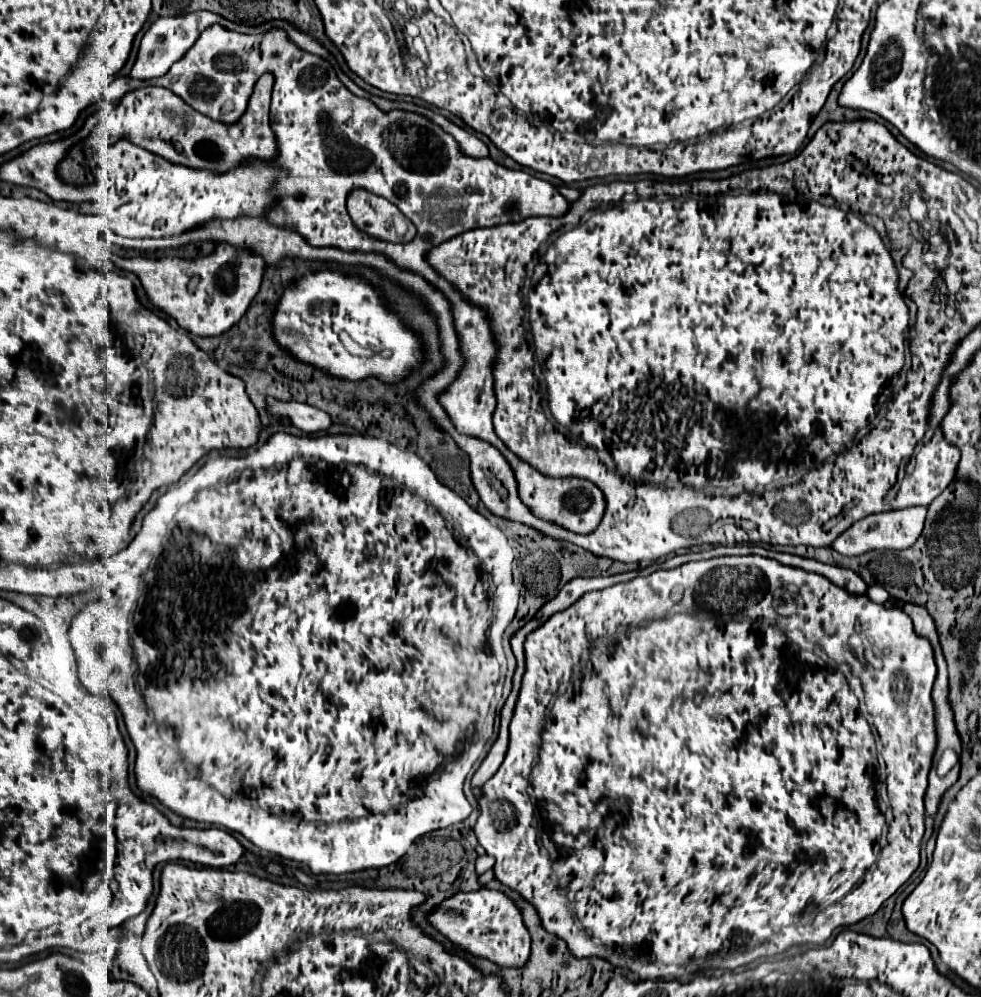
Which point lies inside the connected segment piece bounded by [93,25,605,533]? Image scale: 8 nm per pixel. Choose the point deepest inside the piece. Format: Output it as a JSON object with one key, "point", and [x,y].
{"point":[333,142]}

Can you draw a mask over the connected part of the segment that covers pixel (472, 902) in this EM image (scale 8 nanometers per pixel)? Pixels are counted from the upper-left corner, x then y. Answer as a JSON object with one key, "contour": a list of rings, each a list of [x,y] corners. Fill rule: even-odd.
{"contour":[[[479,889],[473,893],[457,893],[451,899],[445,899],[435,913],[429,915],[429,921],[439,929],[451,943],[477,955],[487,957],[503,967],[517,967],[529,959],[529,931],[523,923],[521,911],[515,903],[501,891]]]}

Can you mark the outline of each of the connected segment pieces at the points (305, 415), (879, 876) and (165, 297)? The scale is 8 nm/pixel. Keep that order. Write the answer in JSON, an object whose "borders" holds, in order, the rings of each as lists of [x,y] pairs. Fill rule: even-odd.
{"borders":[[[[271,401],[271,415],[275,419],[279,417],[289,417],[291,423],[305,431],[305,433],[317,433],[317,431],[327,431],[331,427],[331,417],[307,403],[281,403],[281,401]]],[[[747,555],[747,557],[715,557],[715,559],[709,559],[709,561],[693,561],[693,563],[685,563],[685,565],[681,565],[681,567],[677,567],[677,569],[671,569],[671,571],[655,571],[655,573],[651,573],[651,575],[647,575],[647,577],[635,577],[635,579],[633,579],[633,581],[627,581],[627,583],[617,583],[617,585],[613,585],[613,587],[607,587],[607,589],[603,589],[603,591],[591,591],[591,593],[587,593],[587,595],[583,595],[583,597],[581,597],[581,599],[579,599],[579,601],[575,601],[575,603],[573,603],[573,605],[571,605],[571,607],[569,607],[569,609],[565,609],[565,611],[559,611],[559,613],[555,613],[555,615],[551,615],[551,617],[549,617],[549,619],[547,619],[547,621],[545,621],[545,623],[543,623],[543,625],[541,625],[541,627],[539,627],[539,629],[535,629],[535,631],[533,631],[533,633],[529,633],[529,635],[527,635],[527,641],[525,641],[525,645],[529,645],[529,649],[527,649],[527,647],[525,647],[525,659],[526,659],[526,670],[525,670],[525,675],[523,675],[523,679],[522,679],[522,684],[521,684],[521,689],[520,689],[520,692],[519,692],[519,696],[518,696],[518,700],[517,700],[517,702],[516,702],[516,706],[515,706],[515,710],[514,710],[514,715],[513,715],[513,717],[512,717],[512,720],[511,720],[511,723],[510,723],[510,726],[509,726],[509,744],[508,744],[508,749],[507,749],[507,753],[506,753],[506,755],[505,755],[505,759],[504,759],[504,761],[503,761],[503,763],[501,763],[501,767],[499,767],[499,771],[497,771],[497,773],[495,773],[495,775],[493,775],[493,777],[491,777],[491,781],[489,781],[489,783],[485,783],[485,785],[483,785],[483,795],[481,795],[481,797],[479,797],[479,807],[481,807],[481,815],[479,815],[479,819],[477,819],[477,823],[475,823],[475,827],[473,827],[473,831],[475,831],[475,837],[477,837],[477,841],[479,841],[479,845],[481,845],[481,847],[483,847],[483,849],[485,849],[485,851],[487,851],[487,855],[491,855],[491,857],[495,857],[495,865],[493,865],[493,871],[495,871],[495,879],[499,879],[499,881],[501,881],[501,883],[503,883],[503,885],[507,885],[507,887],[511,887],[511,889],[515,889],[515,891],[519,891],[519,893],[521,893],[521,895],[523,895],[523,897],[525,897],[525,899],[527,899],[527,901],[529,901],[529,903],[531,903],[531,905],[533,905],[533,907],[535,907],[535,909],[537,909],[537,913],[539,913],[539,917],[541,917],[541,921],[543,921],[543,927],[545,927],[545,929],[547,929],[547,931],[549,931],[549,933],[555,933],[555,935],[557,935],[557,937],[561,937],[561,939],[565,939],[565,941],[567,941],[567,947],[569,947],[569,949],[571,949],[571,953],[575,953],[575,955],[577,955],[577,957],[601,957],[601,959],[607,959],[607,961],[609,961],[609,963],[613,963],[613,965],[615,965],[615,967],[627,967],[627,969],[631,969],[631,971],[633,971],[633,973],[637,973],[637,975],[639,975],[639,977],[641,977],[641,979],[669,979],[669,975],[667,975],[667,973],[669,973],[669,969],[667,969],[667,967],[681,967],[681,971],[687,971],[687,973],[695,973],[695,971],[699,971],[699,969],[707,969],[707,967],[713,967],[713,969],[729,969],[729,971],[733,971],[733,969],[737,969],[737,967],[747,967],[747,966],[750,966],[750,965],[751,965],[751,964],[753,964],[753,963],[754,963],[754,962],[755,962],[755,961],[757,961],[757,960],[760,960],[760,959],[761,959],[761,957],[771,957],[771,955],[779,955],[779,953],[783,953],[783,949],[789,949],[789,947],[791,947],[791,945],[805,945],[805,943],[813,943],[813,945],[823,945],[823,943],[825,943],[825,941],[827,941],[827,939],[829,939],[829,937],[831,937],[831,933],[833,933],[833,931],[835,931],[835,929],[837,929],[837,927],[841,927],[841,925],[853,925],[853,923],[857,923],[857,921],[861,921],[861,919],[865,919],[865,917],[869,917],[869,915],[873,915],[873,913],[875,913],[875,911],[877,911],[877,909],[879,909],[879,907],[881,907],[881,905],[883,905],[883,903],[885,903],[885,901],[887,901],[887,899],[889,899],[889,897],[891,897],[891,895],[893,895],[893,893],[895,893],[895,892],[896,892],[896,891],[897,891],[897,889],[899,889],[899,887],[901,887],[901,885],[903,885],[903,883],[905,883],[905,881],[907,881],[907,879],[909,879],[909,877],[911,877],[911,875],[913,875],[913,871],[915,871],[915,869],[917,869],[917,867],[919,867],[919,863],[920,863],[920,848],[921,848],[921,844],[922,844],[922,840],[923,840],[923,836],[924,836],[924,832],[925,832],[925,803],[924,803],[924,797],[925,797],[925,789],[927,789],[927,787],[928,787],[928,774],[929,774],[929,769],[931,769],[931,761],[933,761],[933,753],[935,753],[935,749],[937,749],[937,731],[935,731],[935,705],[933,705],[933,699],[931,699],[931,687],[933,687],[933,681],[935,681],[935,675],[937,675],[937,667],[935,667],[935,659],[933,659],[933,649],[931,649],[931,643],[929,643],[929,641],[927,641],[927,639],[923,639],[923,637],[919,637],[919,635],[915,635],[915,631],[913,631],[913,625],[911,625],[911,619],[909,619],[909,617],[907,617],[907,615],[905,615],[905,613],[903,613],[903,611],[901,611],[901,609],[885,609],[885,607],[883,607],[883,605],[879,605],[879,603],[873,603],[873,601],[871,601],[871,599],[869,599],[869,597],[851,597],[851,595],[849,595],[849,593],[843,593],[843,589],[839,589],[839,587],[837,587],[837,585],[831,585],[831,581],[827,581],[827,579],[825,579],[825,577],[823,577],[823,575],[817,575],[817,573],[807,573],[807,571],[803,571],[803,569],[793,569],[793,567],[787,567],[787,565],[781,565],[781,563],[777,563],[777,561],[775,561],[775,559],[765,559],[765,557],[759,557],[759,555]],[[795,583],[797,583],[797,599],[799,599],[799,603],[797,603],[797,607],[795,607],[795,611],[793,611],[793,613],[789,613],[789,615],[779,615],[779,613],[777,613],[777,609],[775,609],[775,595],[773,595],[773,591],[781,591],[781,589],[789,589],[789,585],[795,585]],[[757,619],[763,619],[763,621],[767,621],[767,623],[773,623],[773,619],[775,619],[775,625],[779,625],[779,627],[775,627],[775,625],[765,625],[765,623],[759,623],[759,621],[757,621]],[[781,629],[783,629],[783,631],[791,631],[791,629],[799,629],[799,631],[803,631],[803,635],[805,635],[805,637],[807,637],[807,639],[809,639],[809,641],[813,641],[813,643],[815,643],[815,646],[806,646],[806,651],[801,651],[801,649],[795,649],[795,647],[793,647],[793,645],[791,645],[791,643],[789,643],[789,639],[787,639],[787,637],[785,637],[785,633],[783,633],[783,631],[781,631]],[[851,635],[859,635],[859,637],[861,637],[861,647],[853,647],[853,645],[851,645]],[[825,653],[827,653],[827,655],[829,655],[829,657],[831,657],[831,659],[833,659],[833,661],[835,661],[835,663],[847,663],[847,664],[842,664],[842,665],[841,665],[841,667],[840,667],[840,668],[841,668],[841,672],[842,672],[842,673],[843,673],[843,674],[844,674],[844,675],[845,675],[845,676],[846,676],[846,678],[847,678],[847,679],[845,679],[845,677],[843,677],[843,675],[841,675],[841,673],[839,673],[839,671],[835,671],[835,669],[831,669],[831,667],[827,667],[827,665],[825,665],[825,663],[823,663],[823,661],[821,661],[821,656],[823,656],[823,657],[824,657],[824,656],[825,656]],[[847,680],[848,680],[848,682],[849,682],[849,683],[850,683],[850,686],[851,686],[851,688],[852,688],[852,687],[853,687],[853,690],[854,690],[854,694],[855,694],[855,695],[856,695],[856,696],[857,696],[857,697],[858,697],[858,699],[859,699],[859,700],[864,700],[864,698],[863,698],[863,696],[864,696],[864,695],[865,695],[865,705],[867,705],[867,713],[866,713],[866,712],[862,712],[862,711],[861,711],[861,713],[859,713],[859,701],[857,701],[857,697],[855,697],[855,695],[853,695],[853,691],[851,691],[851,689],[849,689],[849,683],[847,683]],[[869,727],[873,727],[873,729],[875,729],[875,731],[877,731],[877,735],[878,735],[878,741],[879,741],[879,744],[880,744],[880,749],[879,749],[879,752],[880,752],[880,754],[881,754],[881,757],[883,757],[883,761],[885,761],[885,765],[887,765],[887,791],[889,791],[889,803],[890,803],[890,806],[891,806],[891,808],[892,808],[892,812],[893,812],[893,821],[891,821],[891,825],[889,825],[889,833],[887,833],[887,841],[889,841],[889,843],[887,843],[887,849],[883,849],[883,853],[881,853],[881,850],[882,850],[882,847],[879,847],[879,837],[881,837],[881,831],[883,831],[883,829],[884,829],[884,828],[885,828],[885,826],[886,826],[886,819],[885,819],[885,813],[886,813],[886,811],[887,811],[887,808],[888,808],[888,805],[887,805],[887,804],[886,804],[886,803],[885,803],[885,802],[884,802],[884,801],[883,801],[883,800],[877,800],[877,795],[875,795],[875,794],[876,794],[876,792],[875,792],[875,767],[877,767],[877,747],[875,747],[875,737],[873,737],[873,733],[871,733],[871,729],[869,729]],[[537,743],[539,743],[539,759],[541,759],[541,761],[539,761],[539,759],[537,759],[537,763],[541,763],[541,765],[539,765],[539,767],[533,767],[533,771],[531,771],[531,765],[533,765],[533,761],[535,761],[535,757],[537,757]],[[561,859],[563,859],[563,865],[565,865],[565,869],[563,869],[563,865],[561,865],[561,869],[557,869],[557,863],[559,863],[559,861],[561,861]],[[827,907],[831,907],[831,911],[829,911],[829,913],[821,913],[821,909],[827,909]]],[[[221,241],[215,243],[211,255],[197,259],[181,259],[175,256],[153,259],[142,255],[129,259],[109,255],[109,259],[125,271],[133,271],[141,279],[153,305],[177,319],[183,329],[201,337],[225,333],[231,325],[235,325],[257,295],[265,273],[261,255],[251,253],[247,247],[235,249],[235,245]]]]}

